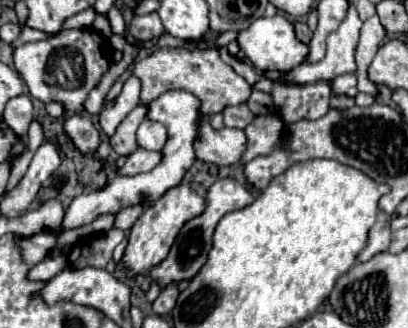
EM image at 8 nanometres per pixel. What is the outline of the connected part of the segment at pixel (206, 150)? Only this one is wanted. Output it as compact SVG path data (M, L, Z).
M199 118L199 136L193 144L195 156L201 162L231 166L237 164L245 150L245 132L237 128L221 128L215 130L209 124L209 118Z

